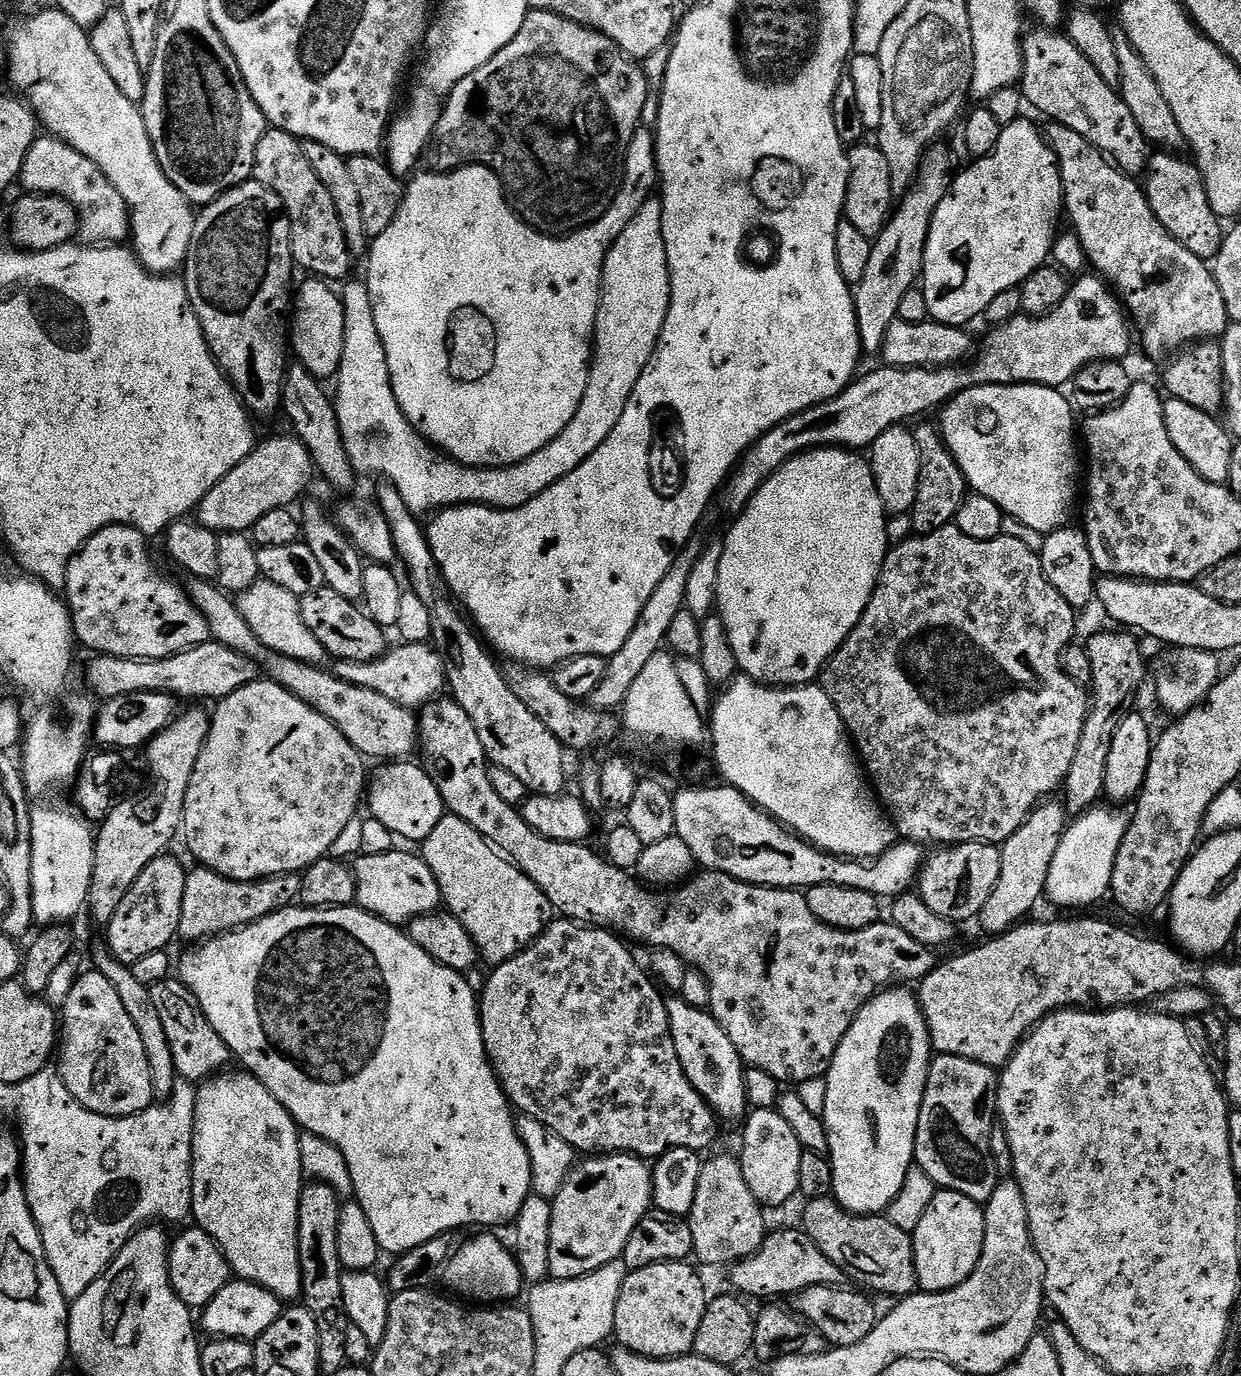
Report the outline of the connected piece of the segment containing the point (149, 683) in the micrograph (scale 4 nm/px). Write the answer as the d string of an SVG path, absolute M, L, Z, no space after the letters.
M215 642L195 645L165 660L124 660L120 656L103 654L93 655L91 659L87 687L104 702L139 692L167 692L173 698L185 696L196 702L219 702L258 678L258 666L253 660Z

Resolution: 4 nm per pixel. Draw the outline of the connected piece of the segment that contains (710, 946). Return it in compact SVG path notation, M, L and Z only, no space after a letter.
M437 698L432 703L425 704L419 709L418 740L421 747L426 748L429 758L436 760L441 774L444 775L444 780L441 779L439 781L439 788L444 799L445 809L451 815L462 818L462 822L470 822L470 826L474 826L474 830L478 830L478 834L482 834L493 848L503 853L521 872L525 872L543 890L548 901L552 903L553 909L561 917L589 926L611 926L617 933L623 934L625 937L634 936L638 940L645 940L646 943L653 944L653 949L678 953L684 959L685 965L703 973L707 977L708 985L710 986L710 998L708 999L710 1011L716 1017L716 1021L726 1030L730 1042L734 1042L734 1046L740 1051L745 1065L766 1069L778 1082L784 1082L787 1076L793 1076L793 1081L799 1082L808 1079L810 1076L817 1075L831 1061L832 1056L838 1050L838 1046L846 1034L846 1030L850 1030L854 1018L860 1013L860 1008L867 1000L871 1000L878 990L891 985L895 981L892 980L895 976L901 976L904 979L901 981L904 982L908 981L906 979L919 982L938 963L938 957L932 953L935 951L929 945L922 942L914 942L914 938L910 938L910 934L906 934L906 930L902 930L897 924L877 922L866 926L862 930L850 930L849 932L841 928L831 928L829 924L821 924L819 920L814 918L814 914L810 910L807 895L800 890L767 888L764 884L747 884L745 880L736 880L733 876L727 876L725 872L704 870L699 873L701 876L699 874L693 875L687 882L673 887L671 890L656 891L638 882L637 877L631 871L619 868L618 865L612 863L611 860L605 858L601 853L600 857L594 849L587 848L589 846L587 843L571 844L565 840L553 840L550 836L542 835L538 829L532 828L525 822L523 811L517 805L504 802L501 795L498 794L498 790L494 790L494 782L490 780L490 774L488 773L490 765L486 750L482 746L482 738L478 738L478 730L474 730L474 722L470 722L470 714L466 714L466 710L462 710L462 706L458 706L456 700Z

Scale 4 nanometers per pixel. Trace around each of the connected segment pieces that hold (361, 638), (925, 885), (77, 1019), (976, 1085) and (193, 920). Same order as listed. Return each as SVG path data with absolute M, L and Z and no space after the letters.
M325 590L307 597L303 601L302 611L306 626L310 626L314 638L322 642L329 657L337 656L337 661L353 660L355 664L362 664L378 660L389 651L390 643L384 637L387 636L385 629L378 627L367 612L357 607L353 601L342 598L334 591Z
M972 840L968 844L954 844L941 847L927 857L918 877L918 894L934 910L934 914L942 914L942 918L953 922L979 917L982 906L986 906L986 898L994 894L994 886L998 886L998 874L1002 870L1000 849L994 844L983 844L980 840Z
M103 971L88 972L85 976L84 973L77 975L74 986L62 1006L62 1035L58 1040L58 1060L59 1056L58 1071L60 1077L66 1082L68 1089L80 1099L81 1104L87 1104L89 1108L97 1109L105 1114L131 1114L140 1111L141 1108L147 1108L153 1103L154 1093L152 1091L150 1062L146 1058L146 1046L143 1045L142 1034L138 1032L138 1026L134 1024L134 1018L126 1012L126 1006L122 1004L122 998L118 996L118 990L114 990L110 978Z
M955 1052L933 1055L928 1066L928 1081L922 1098L922 1110L916 1131L915 1163L941 1189L953 1188L981 1206L988 1203L998 1183L998 1171L991 1154L990 1136L997 1115L998 1072L991 1064L971 1060Z
M193 867L186 878L179 935L203 942L226 932L235 932L245 924L254 924L271 912L289 907L299 897L301 883L301 877L296 874L270 876L265 880L228 880L209 868Z

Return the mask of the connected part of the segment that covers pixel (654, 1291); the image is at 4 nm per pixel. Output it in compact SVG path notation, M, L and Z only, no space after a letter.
M661 1258L655 1262L633 1267L621 1284L618 1294L616 1324L614 1336L625 1348L631 1348L646 1356L682 1356L693 1351L698 1334L698 1326L702 1326L702 1314L708 1309L709 1293L704 1293L704 1284L700 1276L680 1258Z

